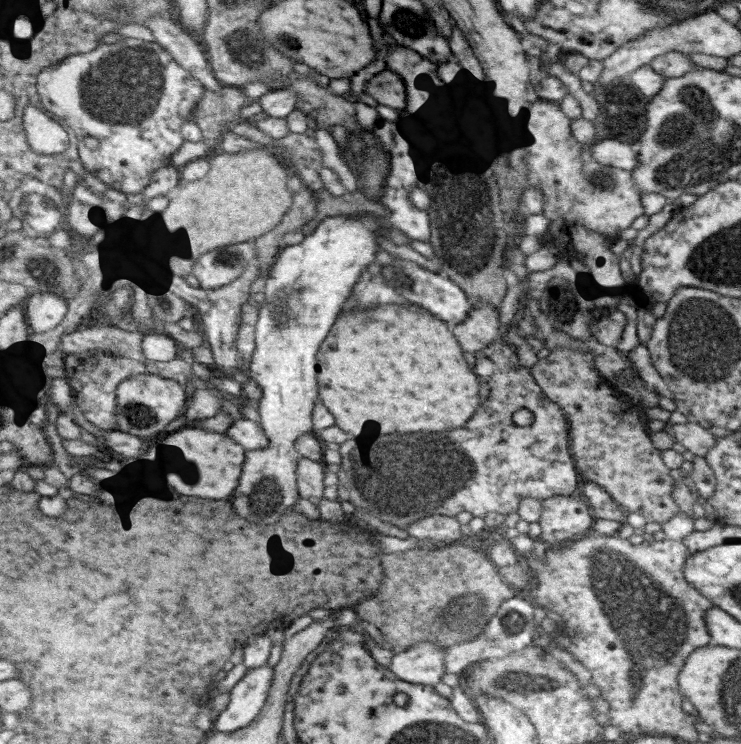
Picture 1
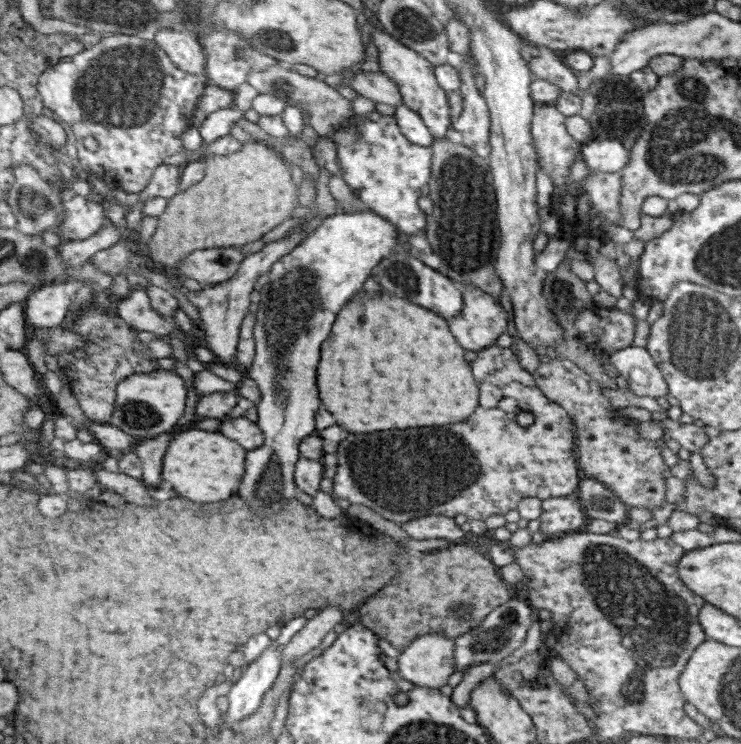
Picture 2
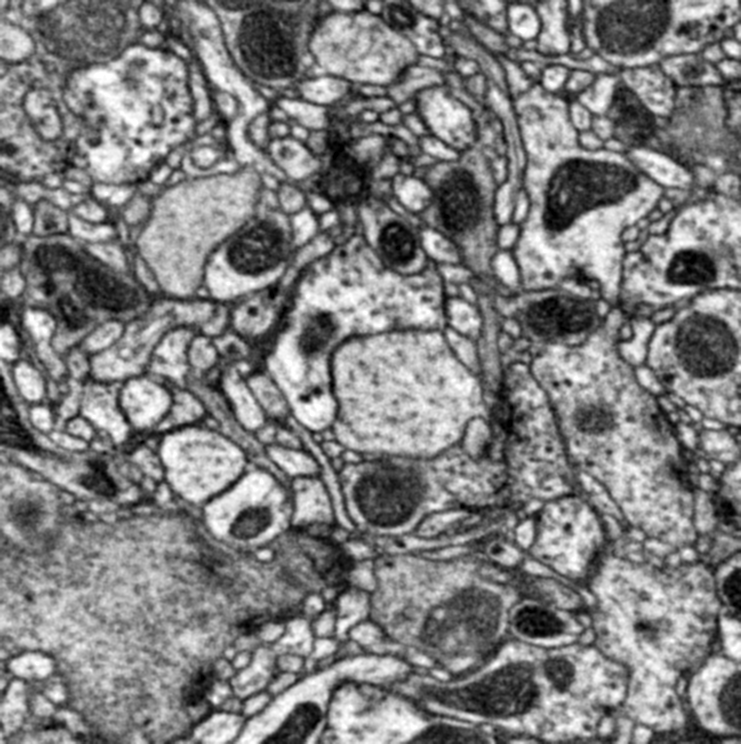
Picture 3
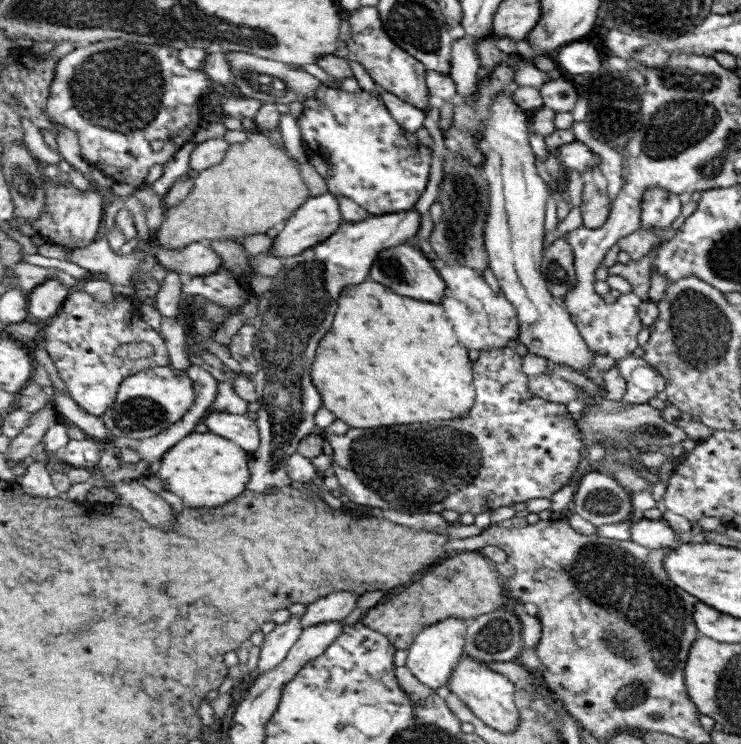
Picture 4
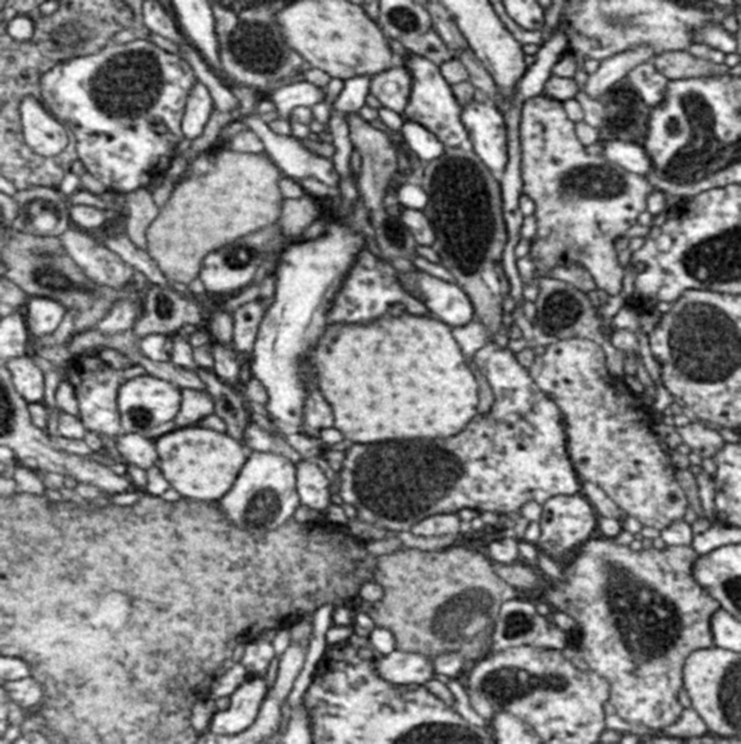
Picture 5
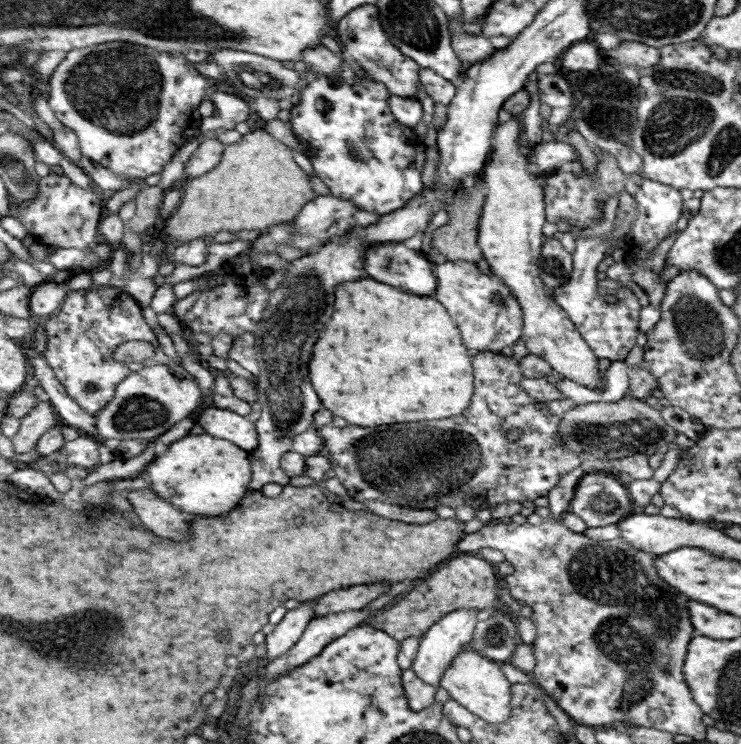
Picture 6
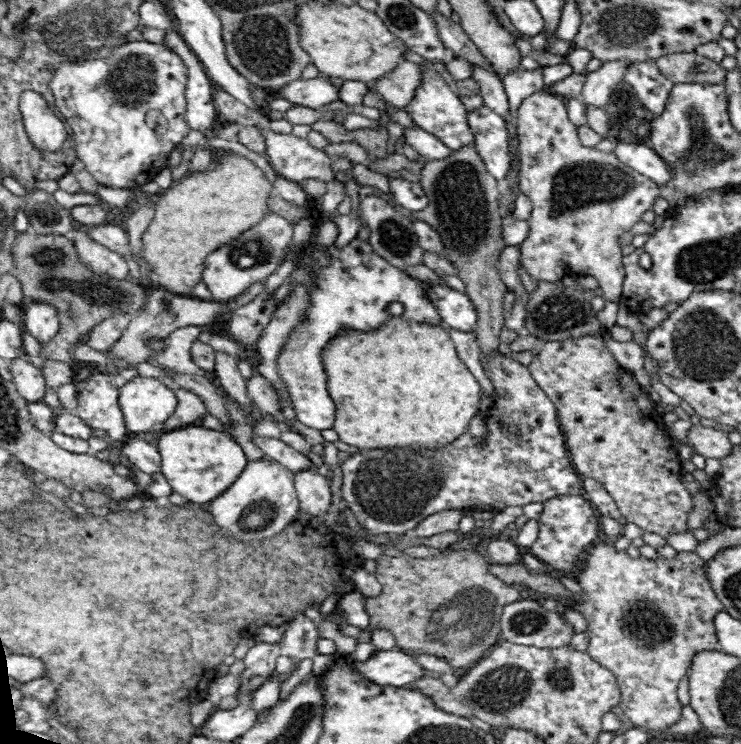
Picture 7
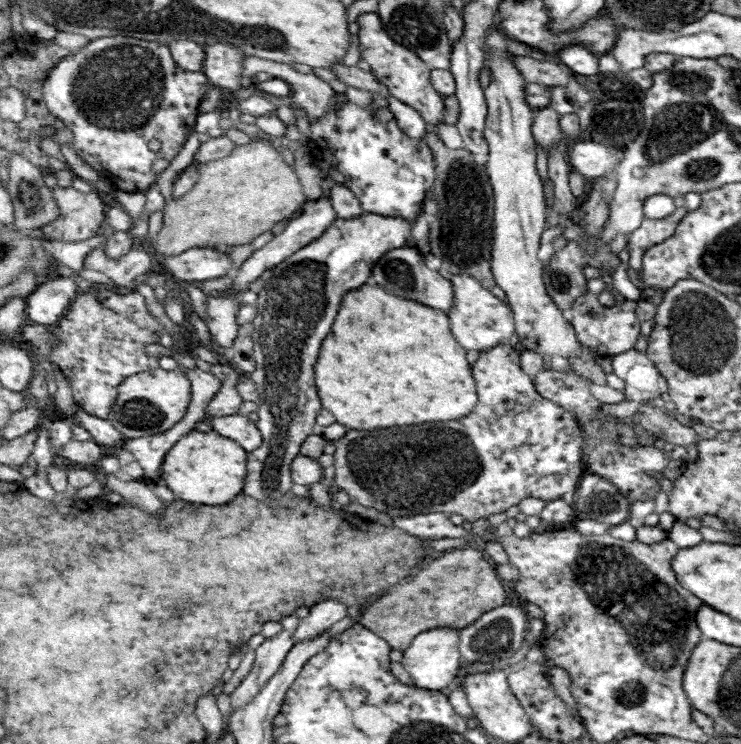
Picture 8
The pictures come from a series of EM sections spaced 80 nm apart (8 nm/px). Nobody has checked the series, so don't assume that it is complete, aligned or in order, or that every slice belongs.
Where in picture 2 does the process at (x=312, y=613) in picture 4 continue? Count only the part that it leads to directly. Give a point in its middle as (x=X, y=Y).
(x=311, y=636)

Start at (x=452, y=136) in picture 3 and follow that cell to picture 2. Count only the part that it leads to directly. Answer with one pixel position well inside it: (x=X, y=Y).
(x=415, y=76)

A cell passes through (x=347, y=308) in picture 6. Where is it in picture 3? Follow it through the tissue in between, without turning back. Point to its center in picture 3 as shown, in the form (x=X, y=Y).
(x=406, y=394)

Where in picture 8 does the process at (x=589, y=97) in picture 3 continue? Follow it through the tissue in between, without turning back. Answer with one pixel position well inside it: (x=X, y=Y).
(x=715, y=35)

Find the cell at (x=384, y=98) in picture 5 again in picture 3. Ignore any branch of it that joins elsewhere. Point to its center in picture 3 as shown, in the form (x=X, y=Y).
(x=415, y=78)

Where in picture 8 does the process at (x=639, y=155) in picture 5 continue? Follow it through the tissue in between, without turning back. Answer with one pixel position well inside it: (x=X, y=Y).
(x=593, y=160)

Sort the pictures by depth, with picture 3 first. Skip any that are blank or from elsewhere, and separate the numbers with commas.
3, 7, 5, 1, 2, 8, 4, 6

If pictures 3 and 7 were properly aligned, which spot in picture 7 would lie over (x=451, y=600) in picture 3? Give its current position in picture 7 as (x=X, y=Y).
(x=451, y=600)

